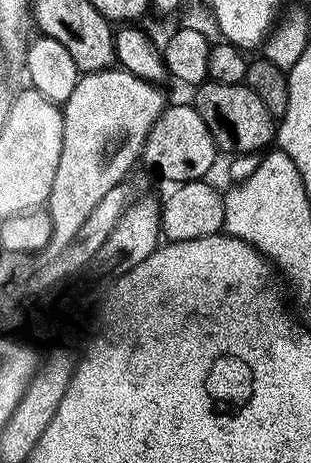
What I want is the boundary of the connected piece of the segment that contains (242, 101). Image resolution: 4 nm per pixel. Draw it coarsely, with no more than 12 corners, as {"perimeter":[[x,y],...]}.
{"perimeter":[[205,81],[190,102],[221,152],[260,153],[274,117],[247,83]]}

